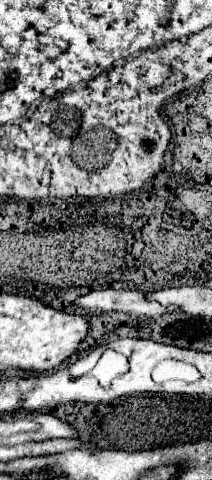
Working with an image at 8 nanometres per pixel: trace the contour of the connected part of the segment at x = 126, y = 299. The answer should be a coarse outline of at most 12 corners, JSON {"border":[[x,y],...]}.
{"border":[[92,291],[72,303],[90,313],[154,315],[174,311],[140,291]]}

